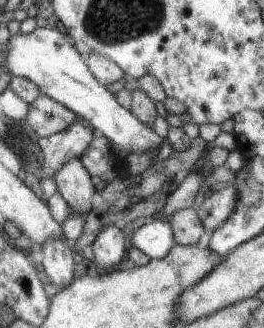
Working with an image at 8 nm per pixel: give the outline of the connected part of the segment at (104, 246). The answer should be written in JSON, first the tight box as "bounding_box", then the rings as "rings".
{"bounding_box":[91,224,124,270],"rings":[[[108,224],[102,228],[96,238],[91,241],[92,262],[96,268],[112,270],[124,256],[124,236],[116,224]]]}

